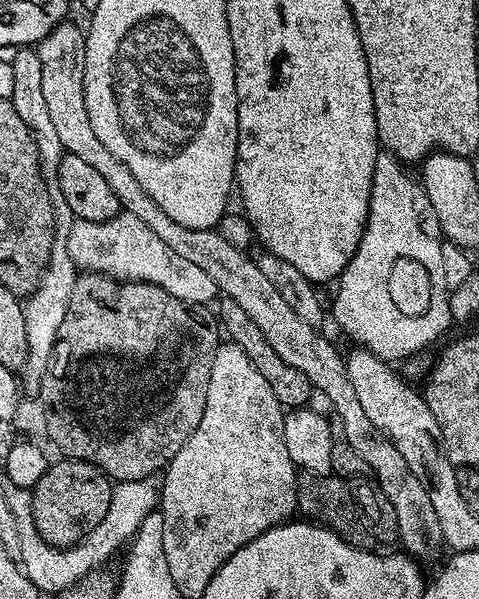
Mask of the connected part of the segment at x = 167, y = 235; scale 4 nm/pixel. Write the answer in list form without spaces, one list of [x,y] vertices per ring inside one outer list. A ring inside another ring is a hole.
[[[72,20],[58,22],[48,34],[37,44],[37,51],[41,60],[42,95],[49,108],[50,119],[53,120],[55,131],[60,136],[60,144],[66,153],[81,156],[85,164],[90,164],[109,184],[111,194],[117,196],[120,207],[126,213],[137,216],[141,224],[149,224],[157,237],[162,240],[172,252],[178,252],[184,260],[197,264],[213,280],[216,291],[220,295],[233,299],[241,308],[245,308],[249,320],[261,328],[265,340],[269,340],[269,348],[277,352],[277,356],[285,364],[293,364],[297,372],[305,372],[311,381],[312,387],[319,390],[331,401],[330,409],[342,417],[345,423],[345,436],[357,456],[369,464],[374,481],[389,496],[389,504],[393,504],[393,512],[397,512],[397,539],[400,546],[410,557],[416,560],[435,558],[445,550],[441,523],[437,521],[437,511],[429,500],[429,492],[425,492],[425,484],[413,476],[413,468],[405,464],[405,456],[397,452],[397,448],[389,441],[386,434],[376,430],[373,420],[365,416],[361,409],[361,400],[357,400],[357,392],[353,392],[353,384],[349,384],[347,364],[344,355],[335,351],[335,346],[327,338],[319,335],[320,331],[314,326],[305,324],[289,304],[285,304],[281,292],[273,288],[269,276],[257,268],[254,257],[250,253],[239,250],[218,229],[190,230],[165,216],[157,205],[157,200],[137,184],[137,176],[129,172],[97,136],[93,136],[93,124],[89,124],[89,116],[85,108],[85,92],[83,91],[83,77],[85,76],[85,44],[87,43],[84,31]]]

